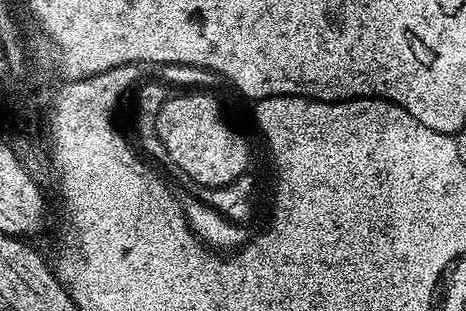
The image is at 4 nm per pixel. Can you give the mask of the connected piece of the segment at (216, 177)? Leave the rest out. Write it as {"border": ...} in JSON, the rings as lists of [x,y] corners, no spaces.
{"border":[[[195,93],[199,95],[177,95],[169,97],[157,116],[157,135],[162,148],[177,166],[179,171],[187,173],[187,177],[198,187],[222,187],[234,183],[250,170],[249,147],[229,128],[227,120],[221,116],[221,107],[212,99],[212,94]]]}

